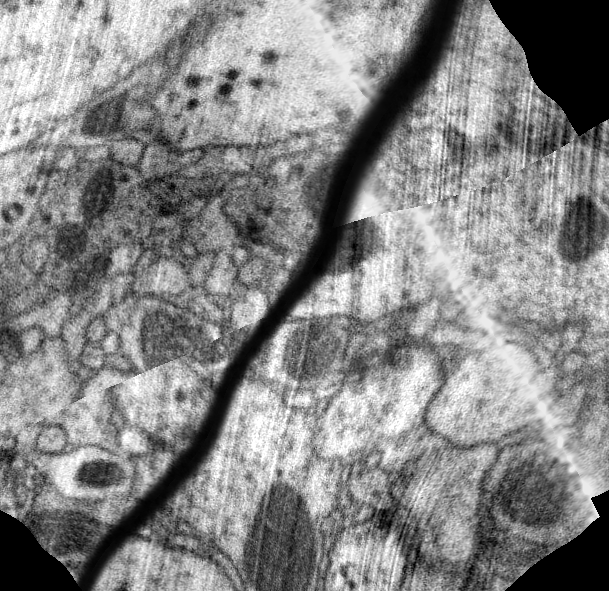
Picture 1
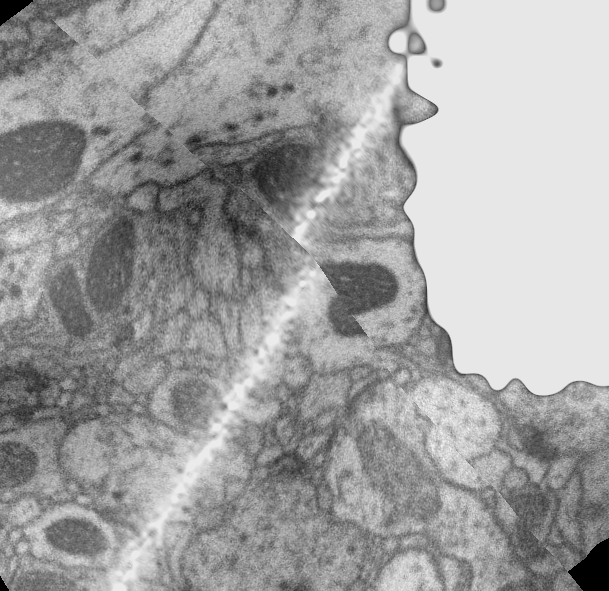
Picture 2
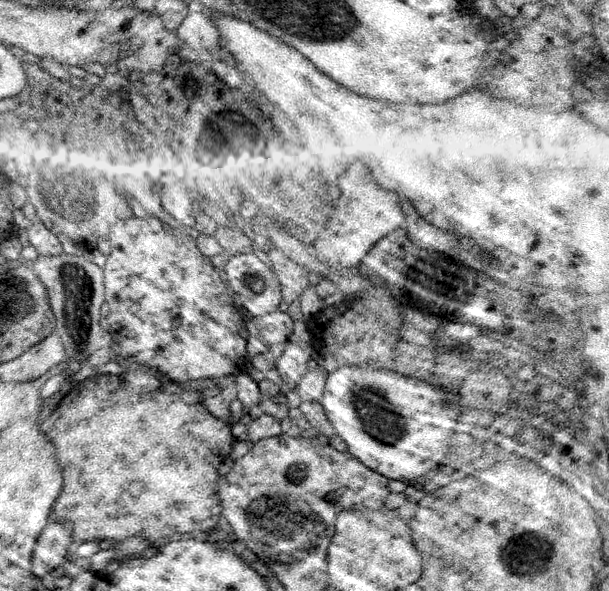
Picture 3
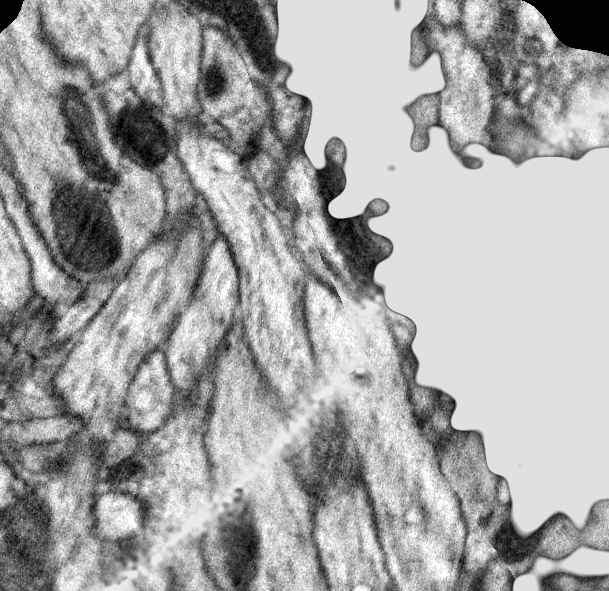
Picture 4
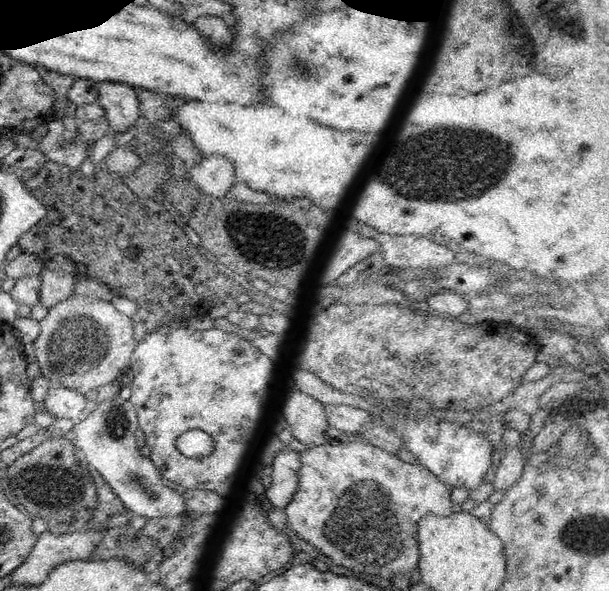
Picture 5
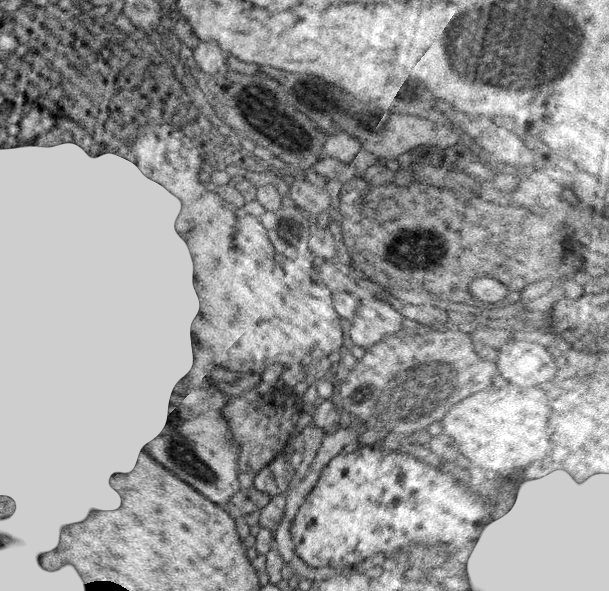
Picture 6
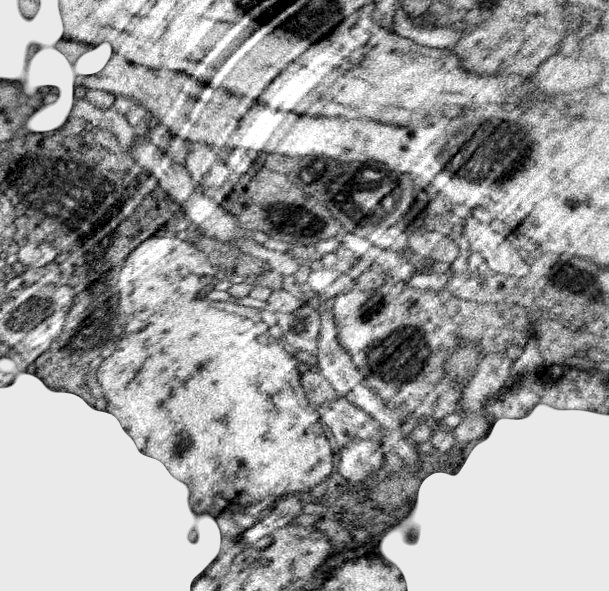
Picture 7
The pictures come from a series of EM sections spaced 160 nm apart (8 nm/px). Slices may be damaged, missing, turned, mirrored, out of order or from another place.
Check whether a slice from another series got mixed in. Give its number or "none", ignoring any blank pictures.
4

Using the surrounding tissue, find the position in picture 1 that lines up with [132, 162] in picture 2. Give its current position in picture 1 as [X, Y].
[125, 120]

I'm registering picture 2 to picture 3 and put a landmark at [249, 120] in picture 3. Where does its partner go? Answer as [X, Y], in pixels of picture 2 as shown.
[104, 248]

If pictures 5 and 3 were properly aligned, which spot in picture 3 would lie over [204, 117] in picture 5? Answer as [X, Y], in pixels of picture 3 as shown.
[196, 4]

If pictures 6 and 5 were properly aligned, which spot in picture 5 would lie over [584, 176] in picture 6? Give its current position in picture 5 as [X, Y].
[538, 276]

